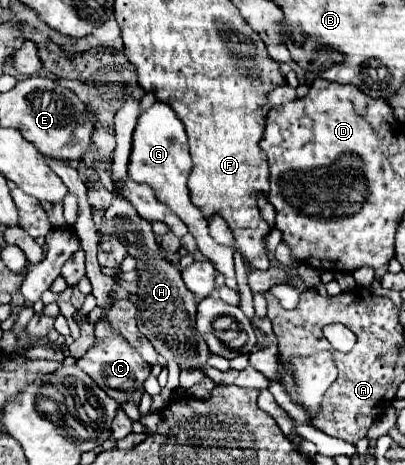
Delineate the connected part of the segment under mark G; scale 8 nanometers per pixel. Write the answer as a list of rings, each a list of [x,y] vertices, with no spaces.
[[[155,101],[147,111],[139,115],[135,133],[133,133],[133,151],[129,157],[129,177],[137,183],[145,183],[155,191],[155,197],[163,201],[167,207],[171,207],[173,213],[189,227],[189,233],[197,239],[199,251],[215,265],[219,273],[225,275],[225,283],[231,289],[237,289],[235,271],[233,271],[233,247],[219,245],[211,239],[207,229],[207,219],[203,217],[201,209],[193,205],[191,193],[187,187],[187,177],[191,173],[191,155],[189,145],[185,139],[185,125],[179,121],[177,113],[161,101]]]

